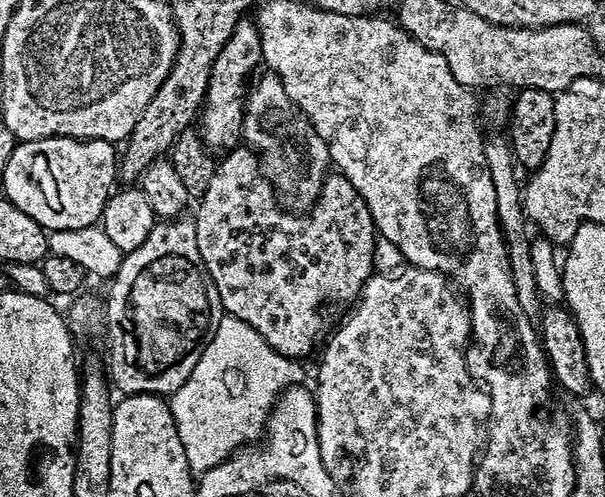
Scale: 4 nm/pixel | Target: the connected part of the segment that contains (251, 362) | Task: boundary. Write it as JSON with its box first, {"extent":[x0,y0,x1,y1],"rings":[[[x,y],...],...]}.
{"extent":[170,318,297,473],"rings":[[[231,318],[220,319],[218,326],[212,329],[202,358],[198,358],[198,366],[194,366],[190,378],[186,378],[183,386],[170,396],[174,422],[178,426],[178,438],[182,438],[182,450],[186,450],[186,462],[190,462],[192,473],[209,472],[212,467],[220,464],[222,458],[231,456],[233,452],[259,441],[265,435],[265,425],[272,405],[280,399],[280,393],[285,388],[297,383],[292,375],[292,364],[291,359],[273,350],[260,337],[258,330],[246,326],[246,322]]]}

